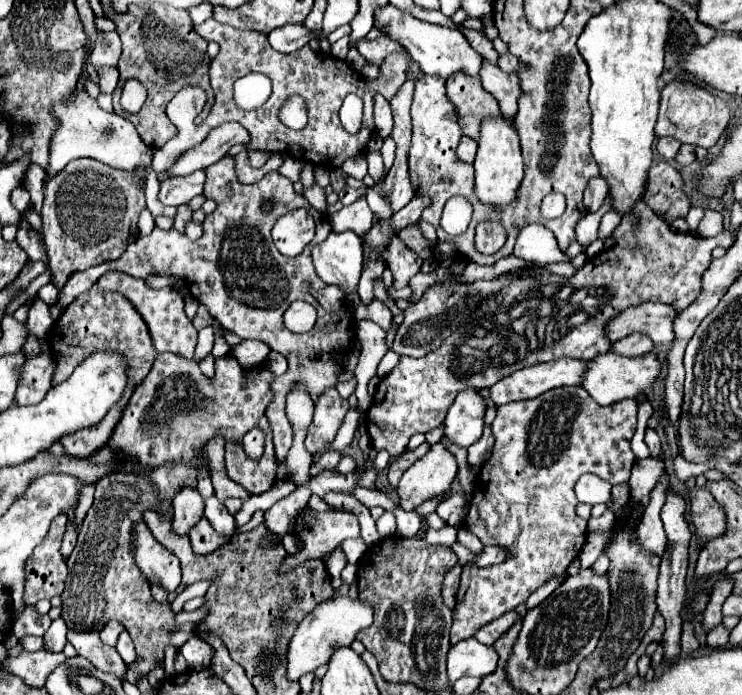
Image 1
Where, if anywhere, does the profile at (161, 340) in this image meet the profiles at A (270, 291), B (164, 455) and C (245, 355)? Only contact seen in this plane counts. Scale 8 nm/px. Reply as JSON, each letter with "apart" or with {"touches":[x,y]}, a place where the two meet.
{"A":{"touches":[119,272]},"B":{"touches":[176,354]},"C":"apart"}

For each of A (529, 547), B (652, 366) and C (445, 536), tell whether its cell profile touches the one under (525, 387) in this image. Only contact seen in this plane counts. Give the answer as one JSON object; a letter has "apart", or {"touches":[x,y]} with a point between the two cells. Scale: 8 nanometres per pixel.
{"A":{"touches":[537,396]},"B":{"touches":[582,374]},"C":"apart"}

